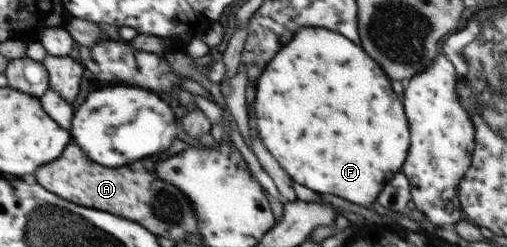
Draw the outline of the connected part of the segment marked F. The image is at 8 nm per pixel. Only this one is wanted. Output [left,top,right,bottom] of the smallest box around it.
[255,28,409,210]

